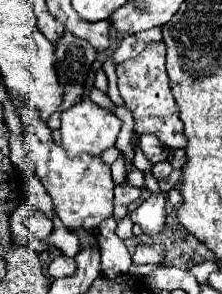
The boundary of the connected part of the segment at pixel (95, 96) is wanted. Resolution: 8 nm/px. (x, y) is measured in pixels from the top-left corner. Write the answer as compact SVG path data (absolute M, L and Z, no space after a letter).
M91 88L91 92L89 92L89 98L91 98L95 104L99 104L99 106L105 106L105 108L113 110L113 102L111 102L111 100L109 100L109 96L107 96L105 92L101 92L101 90L97 90L97 88Z

